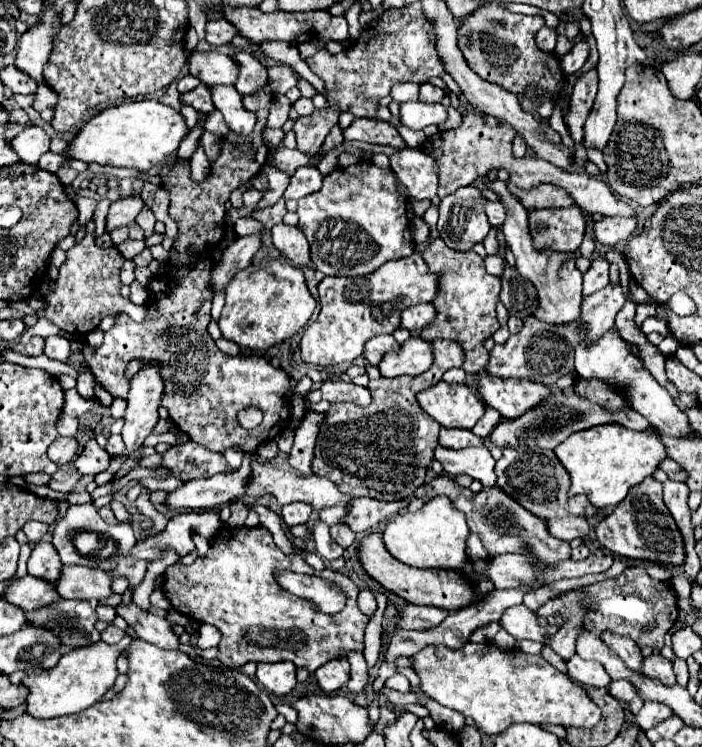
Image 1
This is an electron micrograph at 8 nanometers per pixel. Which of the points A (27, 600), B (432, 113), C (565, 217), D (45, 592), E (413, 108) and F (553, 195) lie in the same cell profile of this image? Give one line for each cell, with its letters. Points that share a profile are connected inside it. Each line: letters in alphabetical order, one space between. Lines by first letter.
A D
B E
C
F

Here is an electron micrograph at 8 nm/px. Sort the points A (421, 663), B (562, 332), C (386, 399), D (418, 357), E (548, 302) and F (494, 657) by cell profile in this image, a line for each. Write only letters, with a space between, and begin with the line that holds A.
A F
B
C
D
E

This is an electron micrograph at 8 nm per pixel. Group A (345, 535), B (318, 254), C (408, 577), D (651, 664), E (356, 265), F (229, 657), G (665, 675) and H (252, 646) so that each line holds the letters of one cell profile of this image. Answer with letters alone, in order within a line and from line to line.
A
B E
C
D G
F H

